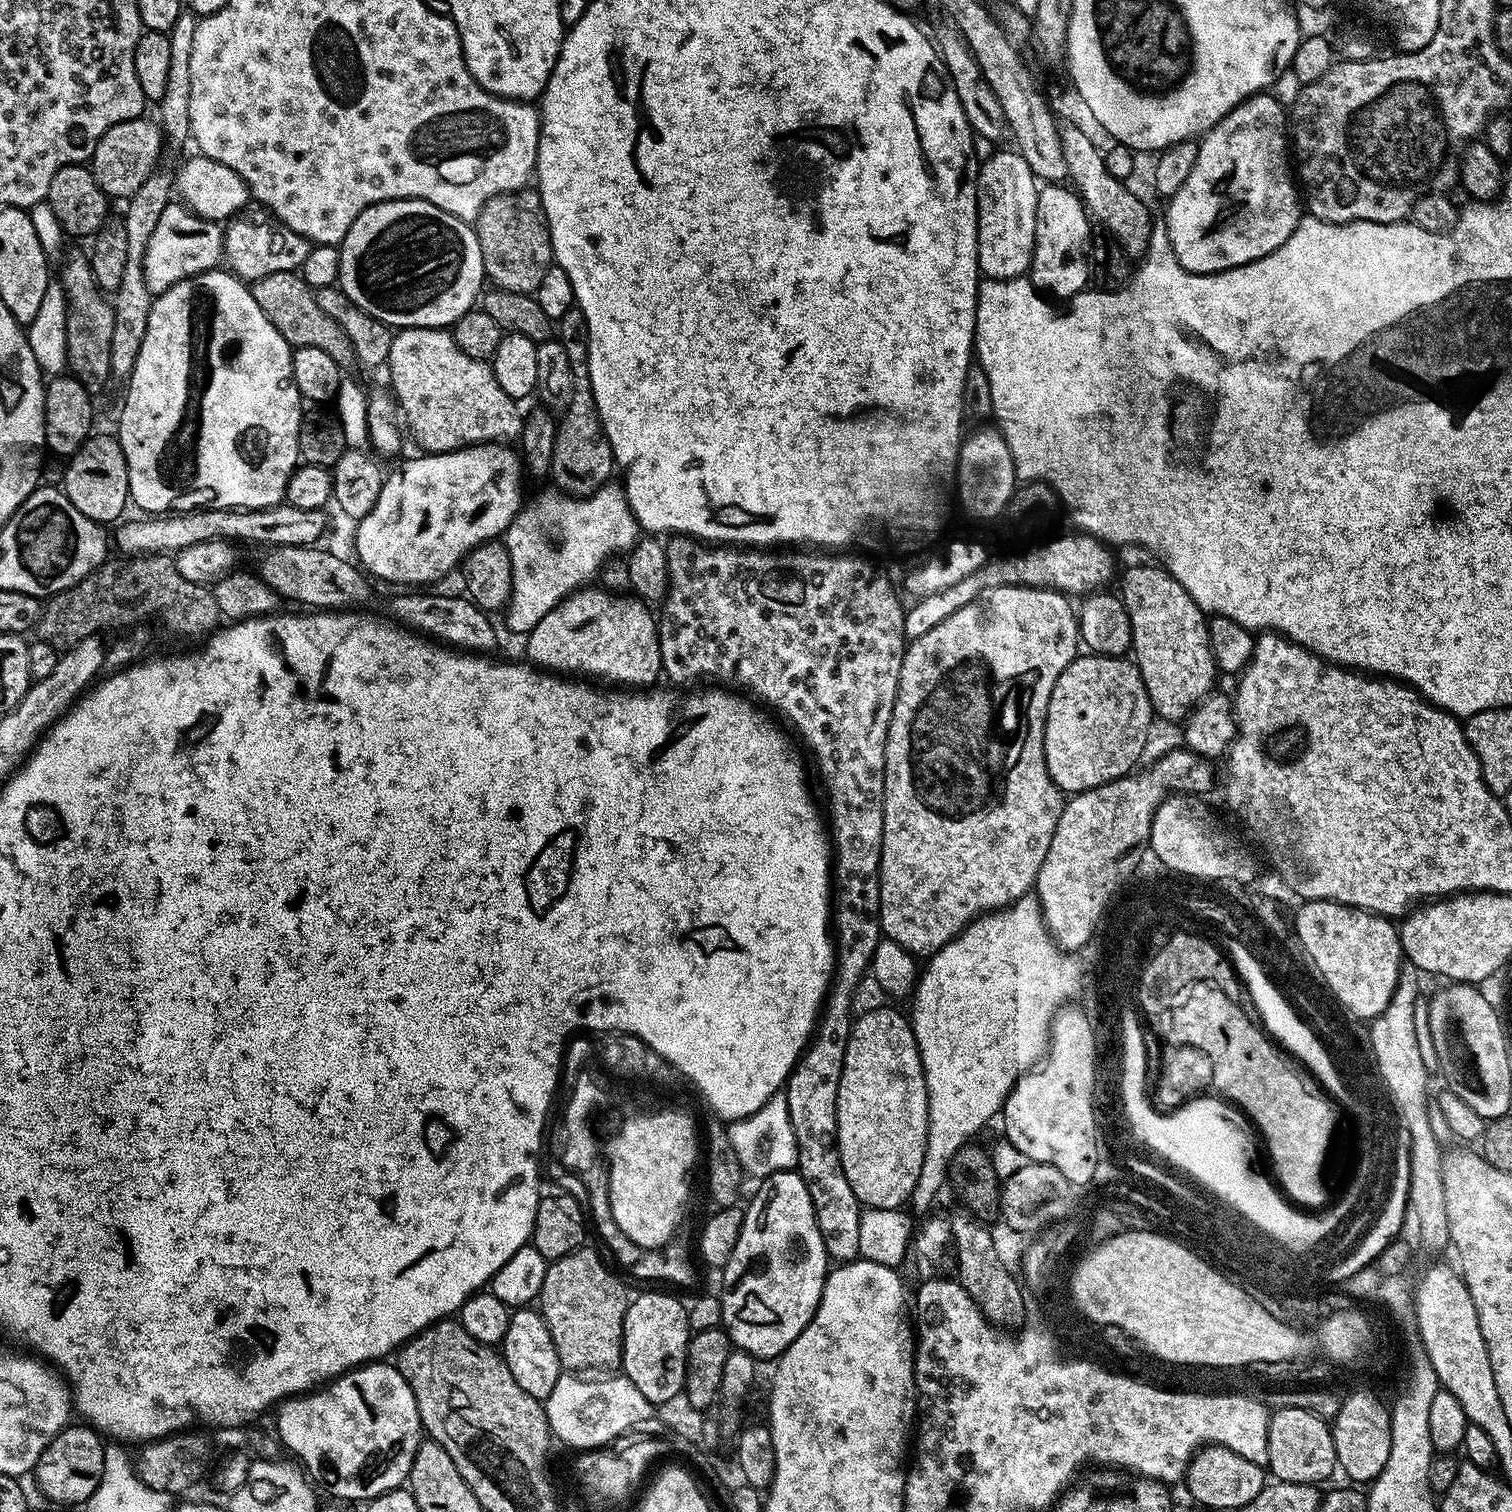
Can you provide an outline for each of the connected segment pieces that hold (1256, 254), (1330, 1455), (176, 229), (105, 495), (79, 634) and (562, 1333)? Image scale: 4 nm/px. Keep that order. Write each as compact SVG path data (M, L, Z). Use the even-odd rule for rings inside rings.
M1272 94L1249 96L1237 108L1230 110L1230 114L1226 114L1226 118L1219 120L1209 132L1204 133L1199 146L1198 162L1194 162L1194 170L1190 170L1190 178L1186 178L1186 182L1182 182L1180 189L1167 201L1168 237L1180 265L1191 272L1225 272L1228 268L1241 268L1244 264L1260 260L1266 254L1278 250L1278 246L1282 246L1282 242L1290 238L1290 234L1298 226L1302 215L1302 196L1293 176L1293 165L1290 163L1290 116L1286 108L1279 104Z
M1277 1408L1268 1417L1267 1471L1276 1480L1319 1485L1333 1471L1337 1471L1336 1451L1331 1427L1310 1410Z
M180 202L169 203L162 212L146 246L144 272L146 286L153 294L165 292L170 286L191 276L213 271L224 255L224 228L217 221L203 220Z
M89 435L84 445L65 463L62 487L66 498L70 498L70 502L86 514L86 518L108 526L111 520L119 521L125 515L124 507L129 507L128 467L119 439L115 435L96 435Z
M145 554L128 556L115 560L109 558L97 566L86 578L82 578L74 586L47 597L40 613L38 625L39 639L45 640L58 650L74 647L82 638L103 633L103 628L131 629L139 625L147 616L156 615L166 627L180 636L207 637L217 631L222 624L222 615L211 591L203 584L186 582L182 574L178 574L175 559L168 554Z
M585 1246L574 1250L570 1254L566 1254L566 1258L558 1258L557 1260L551 1261L548 1265L548 1273L546 1274L546 1282L542 1282L542 1290L538 1297L538 1311L540 1317L546 1322L546 1326L550 1330L550 1338L554 1342L554 1350L558 1350L558 1358L560 1359L561 1369L567 1370L572 1374L584 1374L587 1368L608 1368L604 1370L612 1370L612 1368L621 1363L624 1358L624 1319L626 1318L626 1310L630 1303L630 1295L624 1289L624 1284L607 1268L606 1265L600 1261L600 1256L595 1252L591 1246Z

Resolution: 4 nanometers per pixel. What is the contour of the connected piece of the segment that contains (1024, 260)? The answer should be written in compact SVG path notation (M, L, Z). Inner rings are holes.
M1015 150L996 152L979 165L976 174L976 221L978 266L989 280L1013 280L1032 267L1036 237L1038 181Z

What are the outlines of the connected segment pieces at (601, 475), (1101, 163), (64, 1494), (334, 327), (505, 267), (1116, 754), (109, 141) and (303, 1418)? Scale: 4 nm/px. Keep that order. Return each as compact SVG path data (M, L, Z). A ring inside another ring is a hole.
M573 306L566 310L566 314L562 314L558 322L558 339L566 350L566 358L570 358L574 390L558 420L550 480L556 483L553 485L559 491L569 496L588 496L613 479L614 461L612 447L604 433L602 418L598 414L592 383L588 377L588 327L579 306Z
M1065 123L1061 127L1060 142L1062 155L1066 158L1068 180L1076 195L1084 203L1084 207L1088 209L1089 217L1097 225L1100 223L1108 235L1121 244L1128 257L1143 257L1148 251L1154 223L1154 217L1148 213L1147 206L1127 188L1128 184L1123 179L1115 177L1110 172L1107 168L1105 153L1096 148L1094 142L1074 125Z
M81 1425L65 1427L39 1456L34 1469L34 1477L41 1492L56 1504L82 1506L101 1484L102 1466L105 1465L103 1439L94 1428Z
M299 271L266 274L251 285L251 290L254 302L262 306L262 314L270 318L274 330L278 330L278 334L282 334L282 338L286 338L286 342L292 345L293 349L323 350L325 354L330 354L330 358L334 358L334 362L339 364L341 369L348 370L348 367L353 367L350 340L346 338L342 328L330 318L330 314L324 313L316 305L315 291L304 281Z
M525 186L516 192L503 192L486 202L474 222L478 246L482 246L482 262L484 275L495 287L511 292L535 293L538 282L542 282L542 274L554 262L552 255L552 239L548 229L548 219L540 201L539 191Z
M1077 655L1070 666L1062 670L1058 682L1054 682L1046 710L1044 753L1050 778L1061 792L1075 794L1129 775L1141 763L1140 755L1148 744L1152 720L1154 721L1154 713L1148 691L1142 682L1142 674L1131 659L1124 656Z
M148 119L127 120L126 122L118 122L114 126L110 126L110 130L106 130L106 134L102 134L98 146L92 151L90 161L92 173L98 182L98 186L102 186L102 190L110 198L116 198L116 196L129 198L142 186L147 176L156 170L156 165L162 157L160 147L163 149L166 141L162 135L160 124L155 119Z
M373 1362L353 1368L305 1395L285 1399L276 1414L274 1432L280 1444L297 1456L295 1459L313 1481L321 1480L328 1487L329 1494L340 1500L367 1502L383 1492L401 1487L407 1481L414 1454L422 1443L416 1399L406 1378L402 1378L392 1362Z

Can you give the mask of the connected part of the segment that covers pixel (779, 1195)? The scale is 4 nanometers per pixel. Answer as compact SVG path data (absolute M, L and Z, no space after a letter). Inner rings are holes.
M799 1171L771 1173L769 1176L763 1177L759 1184L760 1189L753 1194L752 1201L746 1204L744 1208L742 1234L738 1234L738 1246L734 1246L734 1254L730 1254L730 1262L722 1270L724 1285L718 1289L718 1295L722 1306L722 1327L728 1333L733 1345L741 1352L749 1352L751 1356L756 1357L757 1361L769 1360L769 1362L772 1362L792 1345L794 1338L798 1338L798 1334L802 1334L802 1330L806 1330L806 1326L814 1318L814 1314L818 1310L818 1302L822 1298L824 1283L830 1271L830 1261L826 1246L822 1242L822 1234L818 1230L818 1222L814 1214L814 1202L810 1202L810 1190L806 1190L806 1182L802 1182Z

